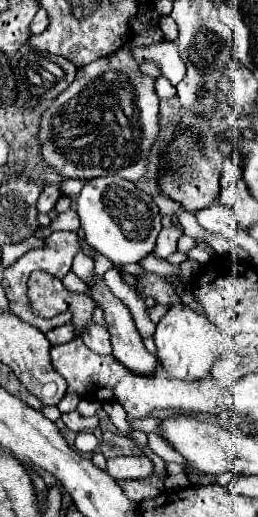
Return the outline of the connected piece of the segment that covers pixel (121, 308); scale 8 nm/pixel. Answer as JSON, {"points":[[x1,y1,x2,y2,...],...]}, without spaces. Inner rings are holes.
{"points":[[97,278,97,286,91,286,89,294,105,312,115,360,135,376,153,376,157,368,155,356,145,350,141,334,137,332,127,306,111,294,103,278]]}

